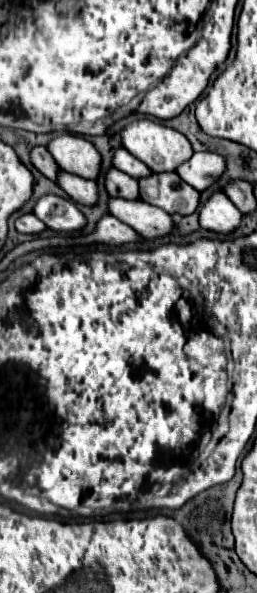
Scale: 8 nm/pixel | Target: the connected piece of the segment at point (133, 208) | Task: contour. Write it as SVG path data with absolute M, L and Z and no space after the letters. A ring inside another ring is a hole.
M110 197L108 209L116 219L130 225L140 237L164 237L174 229L174 221L166 211L152 207L142 199L128 201L122 197Z

